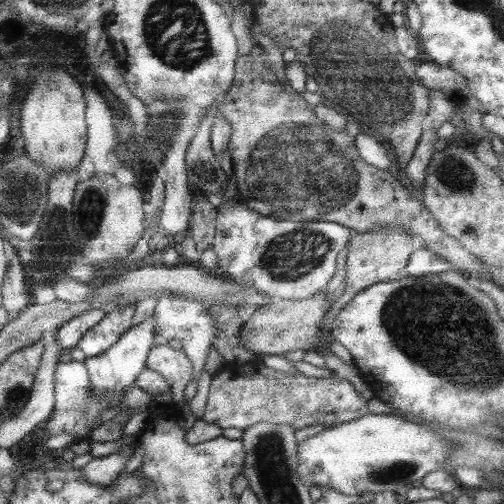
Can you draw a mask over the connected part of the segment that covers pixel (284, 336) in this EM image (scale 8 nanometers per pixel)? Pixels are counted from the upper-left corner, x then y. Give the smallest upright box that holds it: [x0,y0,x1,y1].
[239,291,331,357]

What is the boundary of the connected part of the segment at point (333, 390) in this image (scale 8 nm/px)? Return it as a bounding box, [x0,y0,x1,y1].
[201,364,369,431]

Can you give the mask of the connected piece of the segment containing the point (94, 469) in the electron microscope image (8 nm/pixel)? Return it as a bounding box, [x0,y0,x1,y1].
[78,446,132,487]

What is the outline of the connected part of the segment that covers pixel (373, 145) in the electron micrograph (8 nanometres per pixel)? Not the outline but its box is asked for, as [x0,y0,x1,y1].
[354,133,399,175]

